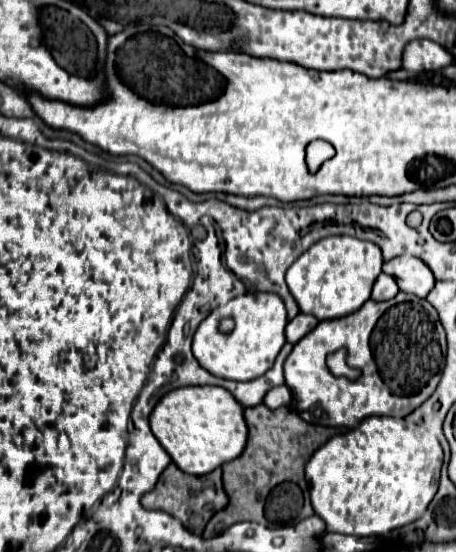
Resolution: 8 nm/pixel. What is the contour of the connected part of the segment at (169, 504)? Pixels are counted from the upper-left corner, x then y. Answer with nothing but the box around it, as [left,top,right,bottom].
[141,463,227,535]

